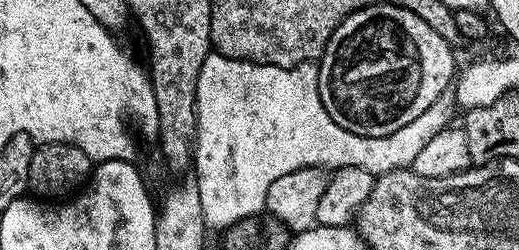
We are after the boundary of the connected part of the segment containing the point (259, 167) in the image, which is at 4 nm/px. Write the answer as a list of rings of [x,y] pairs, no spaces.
[[[212,51],[204,59],[204,67],[200,67],[200,79],[198,80],[198,137],[194,141],[194,160],[192,162],[193,172],[198,172],[196,182],[200,193],[203,217],[207,226],[211,230],[225,231],[236,224],[237,221],[243,221],[249,217],[258,217],[265,210],[268,187],[272,187],[272,183],[276,179],[283,178],[284,175],[291,174],[292,171],[300,171],[301,168],[322,168],[333,171],[344,167],[364,167],[364,171],[381,175],[391,173],[397,169],[409,169],[412,166],[414,173],[421,177],[443,177],[453,173],[462,173],[471,168],[472,162],[468,155],[468,139],[466,138],[465,128],[446,129],[446,124],[450,121],[450,112],[453,109],[456,109],[455,102],[449,96],[443,95],[434,100],[432,107],[428,107],[428,111],[424,111],[424,115],[412,119],[412,123],[408,123],[408,127],[400,127],[400,131],[392,131],[392,135],[384,135],[383,137],[356,135],[352,131],[344,131],[344,127],[340,127],[332,119],[332,115],[328,115],[328,111],[324,111],[324,103],[320,99],[320,87],[318,86],[318,66],[315,62],[305,61],[292,66],[291,69],[282,69],[278,65],[258,65],[255,61],[237,61],[231,57],[225,57],[222,53]]]

